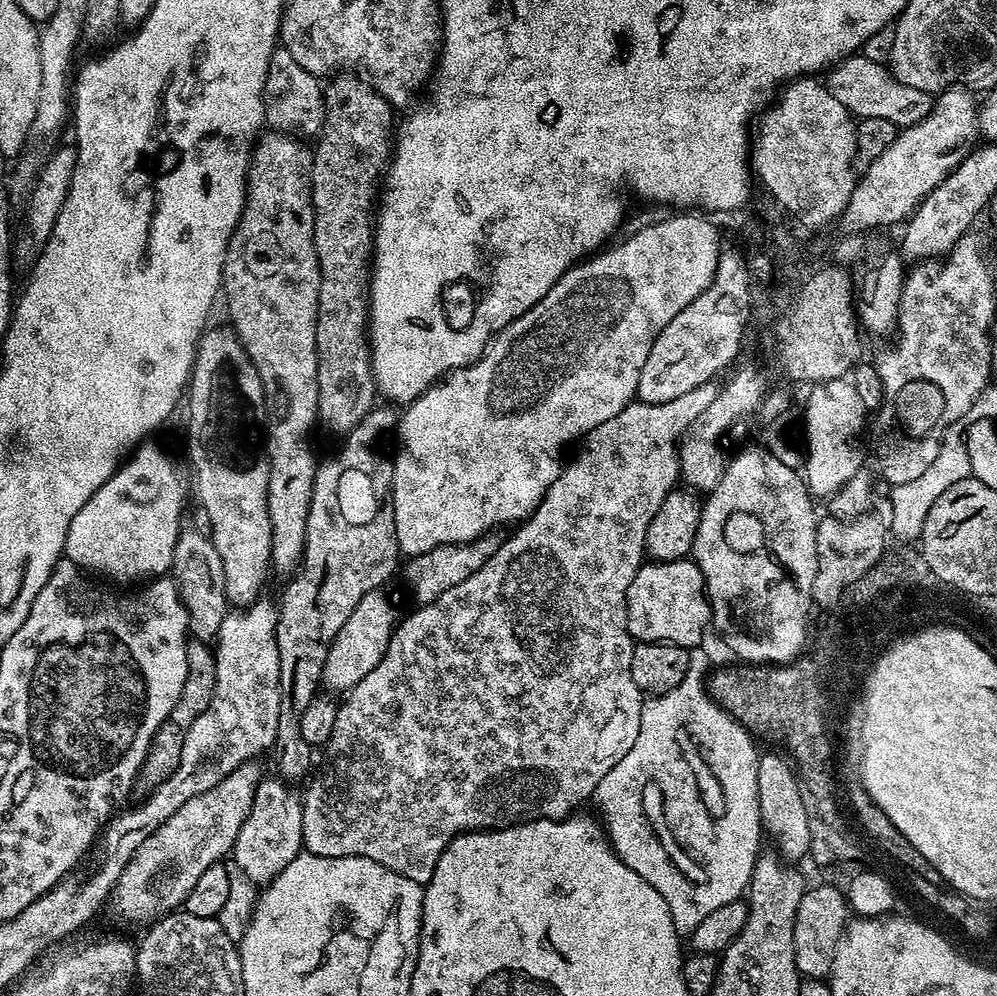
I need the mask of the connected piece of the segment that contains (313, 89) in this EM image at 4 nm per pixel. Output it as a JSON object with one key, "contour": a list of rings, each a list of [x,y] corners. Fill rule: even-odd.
{"contour":[[[277,47],[270,58],[270,66],[266,70],[266,86],[264,87],[264,115],[267,123],[273,129],[285,134],[295,134],[297,137],[319,137],[320,129],[324,127],[324,88],[321,81],[314,74],[302,70],[298,62],[294,62],[294,54],[290,54],[284,47]]]}

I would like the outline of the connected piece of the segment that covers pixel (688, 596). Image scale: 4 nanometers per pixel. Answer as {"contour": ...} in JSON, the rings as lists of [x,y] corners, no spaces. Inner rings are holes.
{"contour":[[[658,560],[641,564],[638,574],[634,574],[634,582],[630,582],[630,590],[626,590],[626,618],[633,641],[670,642],[680,648],[695,649],[704,631],[710,628],[712,618],[712,605],[708,603],[702,570],[695,560]]]}

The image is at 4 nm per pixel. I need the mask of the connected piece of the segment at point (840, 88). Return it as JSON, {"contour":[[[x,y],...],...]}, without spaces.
{"contour":[[[853,54],[840,63],[833,64],[827,76],[829,91],[853,117],[883,118],[894,122],[901,129],[916,125],[932,112],[934,98],[931,93],[898,82],[896,76],[881,61],[868,59],[862,54]]]}

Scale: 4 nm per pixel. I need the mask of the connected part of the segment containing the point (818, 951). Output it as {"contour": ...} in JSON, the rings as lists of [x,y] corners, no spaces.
{"contour":[[[832,883],[819,886],[812,895],[798,902],[798,914],[794,918],[794,958],[801,977],[824,980],[831,973],[840,940],[850,923],[848,914],[848,900]]]}

